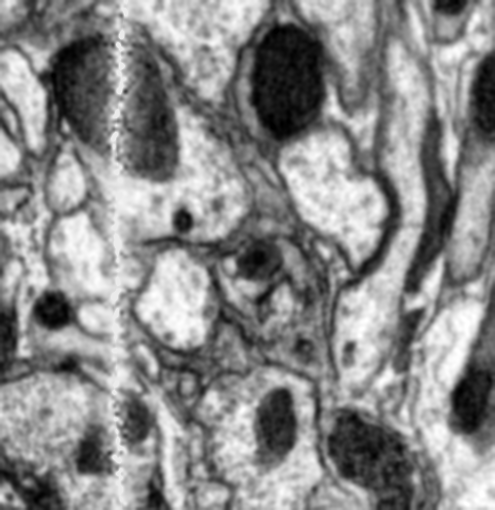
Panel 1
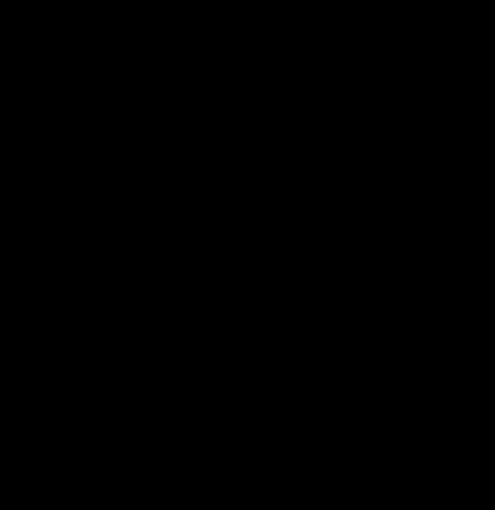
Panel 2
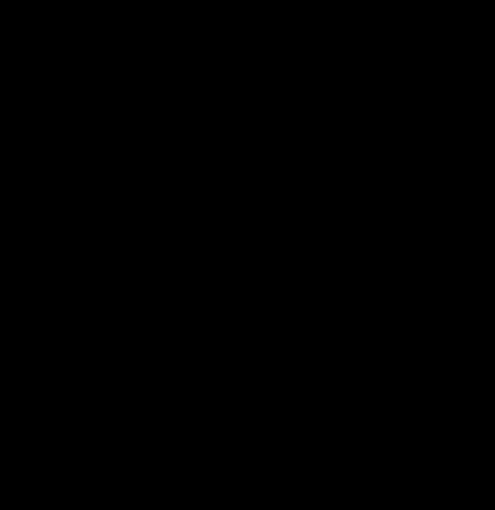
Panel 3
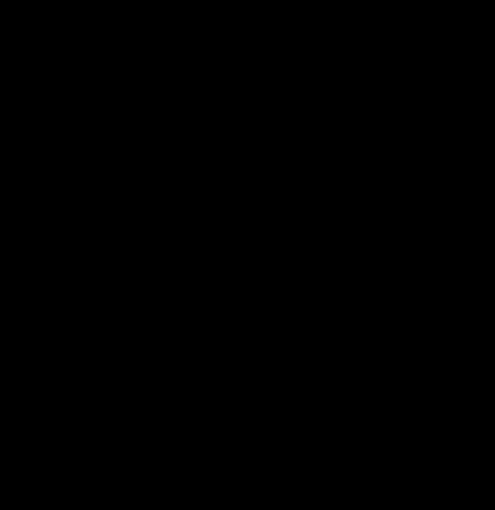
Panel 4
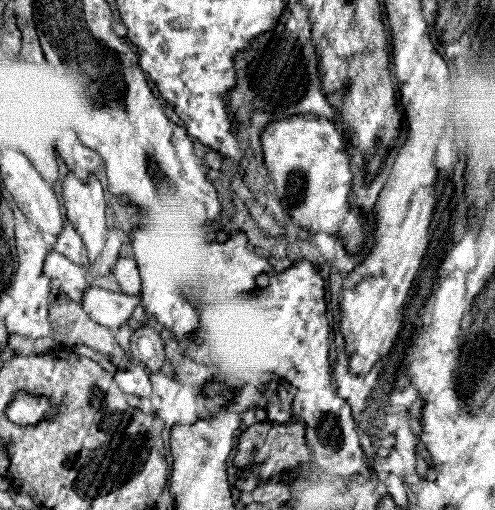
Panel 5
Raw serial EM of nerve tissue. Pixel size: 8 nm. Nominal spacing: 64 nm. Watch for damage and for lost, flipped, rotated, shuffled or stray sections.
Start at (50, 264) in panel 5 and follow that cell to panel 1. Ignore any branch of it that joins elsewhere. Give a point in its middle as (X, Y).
(93, 317)

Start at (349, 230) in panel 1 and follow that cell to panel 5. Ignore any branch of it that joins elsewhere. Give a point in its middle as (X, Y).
(308, 160)

